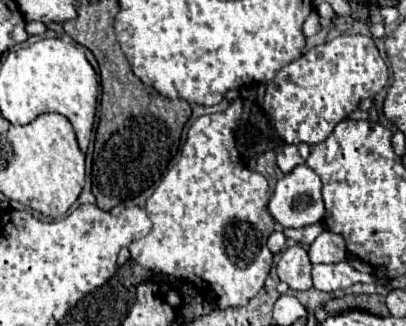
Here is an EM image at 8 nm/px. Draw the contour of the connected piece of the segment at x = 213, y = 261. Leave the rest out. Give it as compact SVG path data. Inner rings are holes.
M238 97L225 112L205 114L193 122L179 162L169 168L153 196L147 200L145 210L153 222L151 232L129 246L133 262L149 268L155 274L171 274L175 278L189 280L207 292L207 296L215 300L221 310L245 306L253 296L257 296L273 262L273 254L267 248L267 238L275 230L275 222L265 210L269 202L269 184L265 176L245 168L235 148L233 128L240 121L241 108L243 99Z

